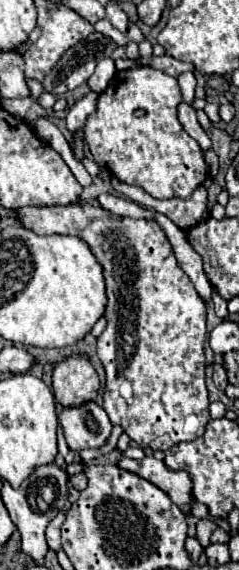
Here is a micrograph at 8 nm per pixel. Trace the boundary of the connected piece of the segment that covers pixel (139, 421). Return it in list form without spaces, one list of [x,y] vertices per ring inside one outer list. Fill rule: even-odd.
[[[55,205],[55,207],[23,207],[17,211],[19,213],[19,221],[33,229],[37,235],[53,235],[53,233],[61,233],[61,235],[75,235],[75,237],[81,237],[83,241],[89,243],[91,251],[95,253],[95,257],[99,259],[99,263],[103,265],[105,269],[105,281],[107,281],[107,297],[109,297],[109,303],[107,303],[107,309],[105,309],[105,319],[107,319],[107,327],[105,331],[101,333],[101,337],[97,339],[97,355],[105,367],[105,373],[107,373],[107,383],[105,383],[105,393],[103,393],[103,409],[107,411],[109,415],[109,421],[113,425],[119,425],[123,427],[123,431],[143,449],[153,449],[153,451],[167,451],[169,447],[177,445],[177,443],[183,443],[183,441],[193,441],[203,435],[205,431],[205,425],[207,421],[211,419],[209,417],[209,399],[207,399],[207,387],[205,387],[205,353],[203,353],[203,345],[205,345],[205,339],[207,339],[207,311],[205,311],[205,301],[201,299],[201,295],[195,291],[191,279],[187,277],[187,273],[179,267],[175,255],[173,255],[173,247],[171,243],[167,241],[163,229],[159,227],[159,223],[155,219],[129,219],[129,217],[119,217],[119,215],[113,215],[101,207],[93,207],[93,205],[67,205],[67,207],[61,207],[61,205]],[[127,383],[129,385],[129,393],[123,393],[121,391],[121,385]]]

